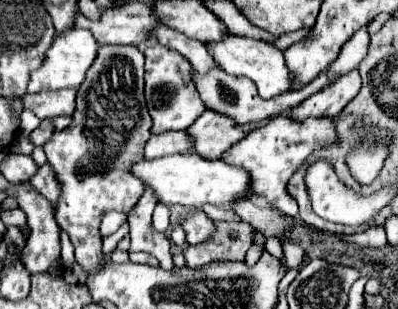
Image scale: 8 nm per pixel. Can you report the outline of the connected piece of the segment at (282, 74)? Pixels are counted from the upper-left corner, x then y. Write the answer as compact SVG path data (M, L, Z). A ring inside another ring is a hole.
M224 35L220 41L208 41L206 43L210 55L214 57L214 61L228 73L228 75L236 75L236 77L248 77L256 83L258 93L262 99L272 99L274 95L286 93L290 91L290 73L286 71L286 63L284 63L284 55L280 49L276 49L274 45L260 41L260 39L252 39L252 37L240 37L240 35Z

